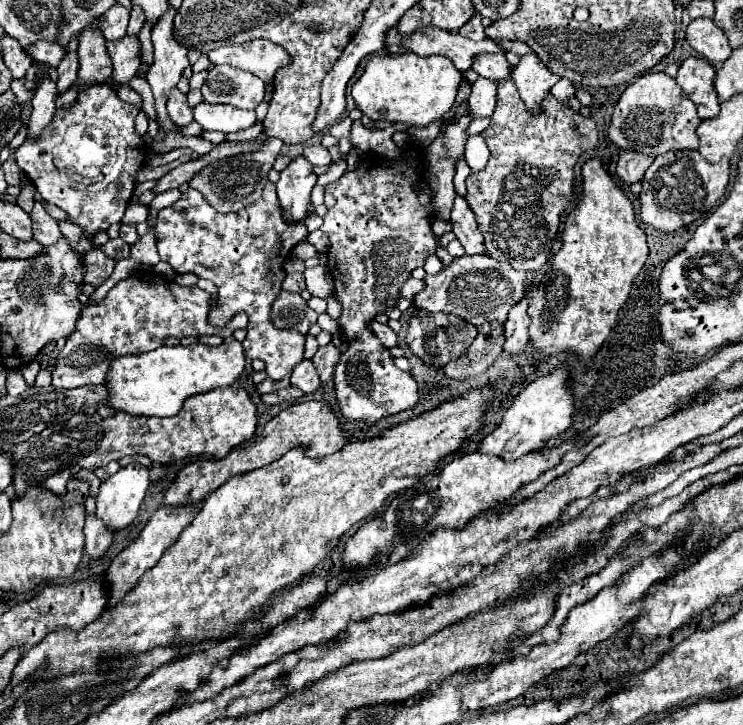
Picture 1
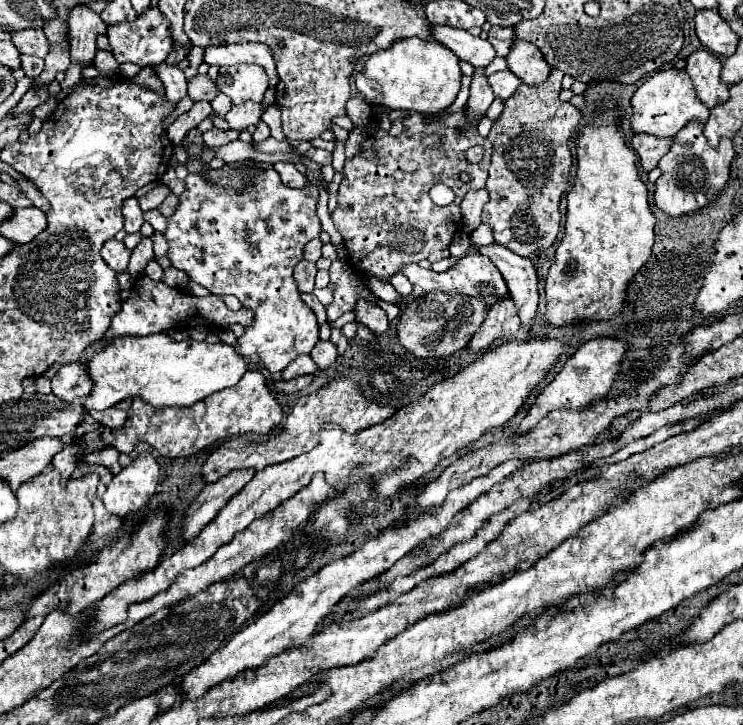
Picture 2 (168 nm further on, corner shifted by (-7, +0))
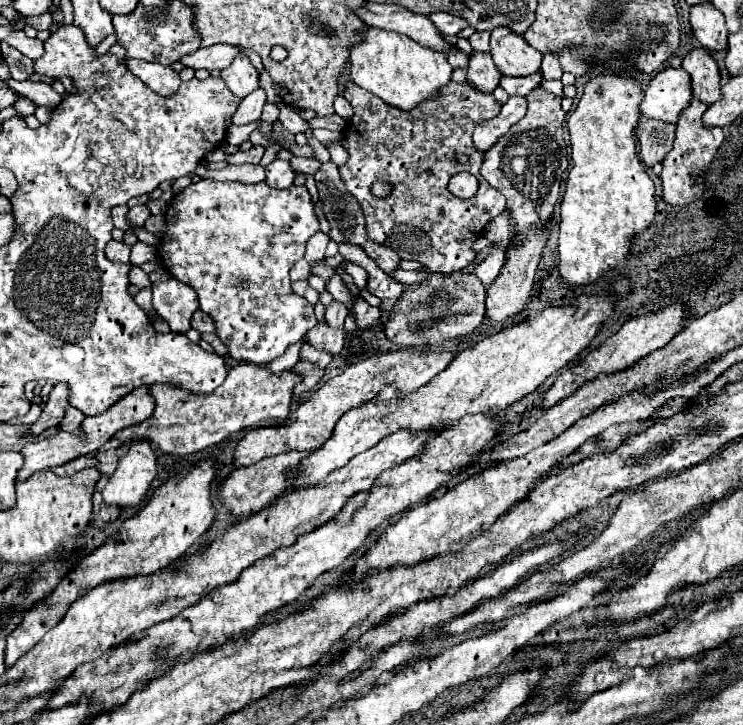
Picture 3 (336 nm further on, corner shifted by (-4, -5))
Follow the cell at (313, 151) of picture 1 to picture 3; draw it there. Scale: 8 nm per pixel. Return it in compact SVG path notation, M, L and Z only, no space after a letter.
M293 158L291 160L291 168L295 172L303 172L303 174L315 174L321 168L321 162L317 158Z

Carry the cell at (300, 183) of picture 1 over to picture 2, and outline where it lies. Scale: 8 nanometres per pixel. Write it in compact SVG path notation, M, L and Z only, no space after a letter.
M278 161L278 163L274 163L274 169L280 173L282 183L288 187L306 187L306 183L308 183L308 179L292 163Z

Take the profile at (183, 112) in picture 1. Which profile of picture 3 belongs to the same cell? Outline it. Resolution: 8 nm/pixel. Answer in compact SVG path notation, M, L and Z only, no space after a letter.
M129 60L127 68L137 78L141 78L151 90L155 90L159 96L171 96L171 94L175 94L179 90L181 78L169 66L151 64L151 62L145 62L145 60Z

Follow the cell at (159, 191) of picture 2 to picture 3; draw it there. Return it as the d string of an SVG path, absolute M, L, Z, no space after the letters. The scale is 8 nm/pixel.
M139 204L139 206L133 206L127 216L129 216L129 220L131 220L133 226L143 226L145 220L151 216L151 210L145 204Z

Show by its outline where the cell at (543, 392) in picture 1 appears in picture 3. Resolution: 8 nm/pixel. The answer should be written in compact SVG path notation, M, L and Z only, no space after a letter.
M679 304L677 306L669 306L665 310L659 310L657 314L645 314L645 316L631 318L629 322L625 322L621 326L621 330L617 334L613 334L599 348L589 352L587 358L583 358L583 362L579 362L577 366L573 366L569 370L565 370L563 374L559 374L557 380L553 382L553 386L547 390L541 406L543 408L553 408L555 404L565 400L573 392L577 392L583 384L587 384L589 380L597 378L599 374L617 374L621 370L627 370L627 368L635 366L649 352L655 352L657 348L665 346L681 330L683 322L685 322L685 312L683 312L683 308Z

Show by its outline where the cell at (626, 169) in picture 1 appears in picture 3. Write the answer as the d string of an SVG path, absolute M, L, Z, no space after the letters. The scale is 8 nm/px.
M641 120L635 130L639 142L639 156L647 168L665 158L675 140L675 124L663 124L659 120Z

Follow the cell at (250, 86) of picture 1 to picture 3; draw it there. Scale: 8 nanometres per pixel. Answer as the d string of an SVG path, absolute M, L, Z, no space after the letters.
M247 56L235 60L235 64L231 64L231 68L221 70L221 78L227 84L227 88L239 98L245 98L247 94L251 94L253 90L259 88L259 74Z

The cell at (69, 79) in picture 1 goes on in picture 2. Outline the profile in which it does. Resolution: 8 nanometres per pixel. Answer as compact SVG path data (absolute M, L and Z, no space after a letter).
M78 5L68 15L70 29L70 59L88 67L96 55L96 37L106 35L106 23L94 11Z

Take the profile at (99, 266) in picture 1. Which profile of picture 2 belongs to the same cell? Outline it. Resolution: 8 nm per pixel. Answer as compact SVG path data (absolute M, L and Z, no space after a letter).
M110 239L110 241L106 241L104 247L102 247L102 257L104 257L104 261L106 261L114 271L122 273L122 271L126 271L126 267L128 267L130 251L126 249L126 245L124 245L122 241Z

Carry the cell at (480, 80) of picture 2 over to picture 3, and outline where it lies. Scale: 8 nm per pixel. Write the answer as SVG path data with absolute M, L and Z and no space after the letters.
M473 52L469 56L469 70L467 70L467 82L483 94L491 94L499 84L501 74L497 72L491 54L485 52Z

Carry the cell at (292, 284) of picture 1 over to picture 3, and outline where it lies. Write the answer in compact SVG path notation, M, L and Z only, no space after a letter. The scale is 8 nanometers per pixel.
M301 260L299 264L295 264L295 268L291 268L291 280L309 280L311 276L311 264L307 260Z

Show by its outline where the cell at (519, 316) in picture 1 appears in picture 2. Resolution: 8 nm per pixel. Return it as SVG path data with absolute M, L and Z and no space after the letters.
M492 243L486 247L480 247L482 255L488 255L498 271L502 273L504 281L508 283L508 289L512 297L518 303L522 325L528 325L538 309L538 275L530 259L518 257L510 253L506 247Z

